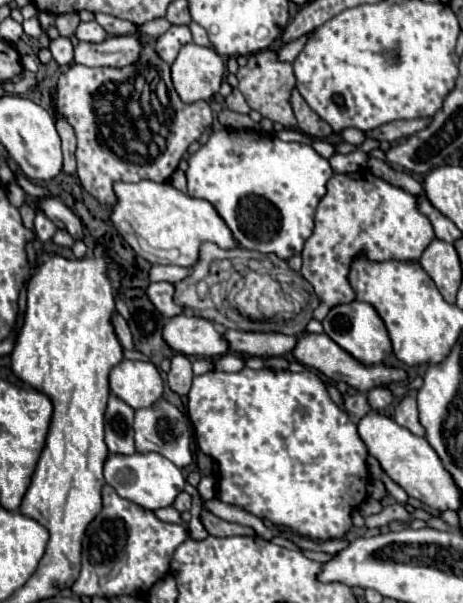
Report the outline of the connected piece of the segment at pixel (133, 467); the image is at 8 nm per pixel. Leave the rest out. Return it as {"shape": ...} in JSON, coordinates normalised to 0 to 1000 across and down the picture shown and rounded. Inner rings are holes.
{"shape":[[[287,751],[287,755],[235,755],[227,765],[227,798],[270,828],[296,834],[309,844],[339,847],[352,841],[369,841],[382,821],[400,811],[395,784],[352,755],[343,751]]]}

